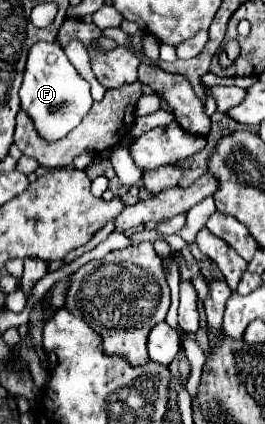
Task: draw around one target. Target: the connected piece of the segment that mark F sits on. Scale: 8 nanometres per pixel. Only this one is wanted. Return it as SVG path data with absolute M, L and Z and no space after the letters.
M36 42L26 60L24 82L20 86L22 110L30 114L36 130L46 140L58 140L66 136L84 118L86 110L92 106L90 84L76 72L76 68L66 58L64 50L56 42Z

